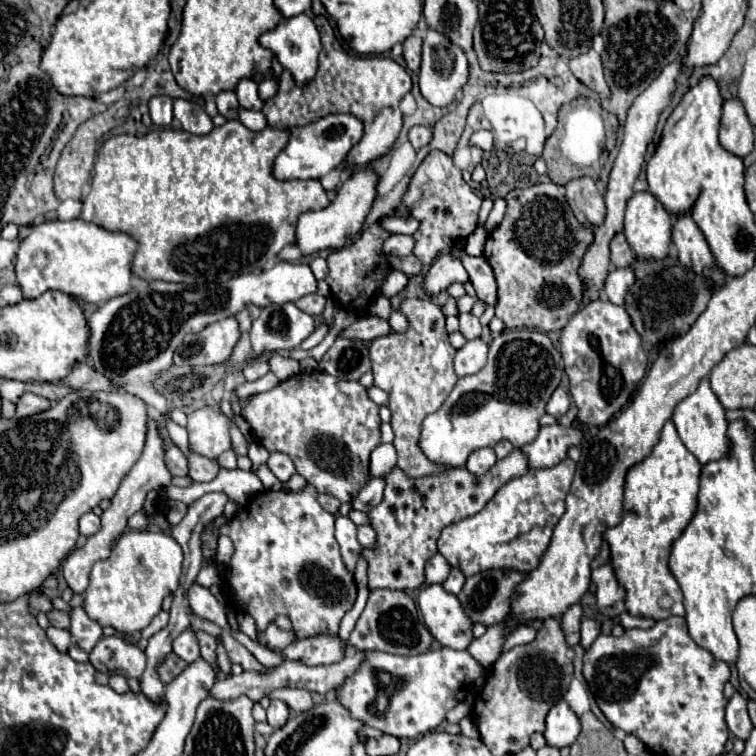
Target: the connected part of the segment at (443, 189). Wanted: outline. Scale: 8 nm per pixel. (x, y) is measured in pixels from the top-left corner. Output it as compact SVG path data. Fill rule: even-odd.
M432 150L418 166L402 204L406 204L412 216L420 220L420 228L414 234L414 256L424 264L424 268L428 268L440 252L454 248L476 230L482 198L464 182L462 172L454 166L448 154Z

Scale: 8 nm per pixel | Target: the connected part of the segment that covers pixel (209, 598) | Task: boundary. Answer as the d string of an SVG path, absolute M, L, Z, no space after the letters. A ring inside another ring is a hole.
M194 582L188 588L188 600L190 600L190 608L196 616L210 620L210 622L222 626L224 630L230 630L228 620L226 620L226 608L214 598L214 594L208 588Z

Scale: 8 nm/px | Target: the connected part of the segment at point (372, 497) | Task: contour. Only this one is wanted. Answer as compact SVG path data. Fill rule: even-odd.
M372 478L372 480L360 490L360 494L354 498L354 502L352 502L354 510L372 510L374 506L380 504L382 492L384 492L384 480L382 480L382 478Z

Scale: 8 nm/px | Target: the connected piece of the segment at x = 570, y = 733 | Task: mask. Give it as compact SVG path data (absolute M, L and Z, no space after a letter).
M560 700L546 716L546 730L544 730L546 744L554 748L572 746L578 734L580 734L578 716L570 710L566 700Z

